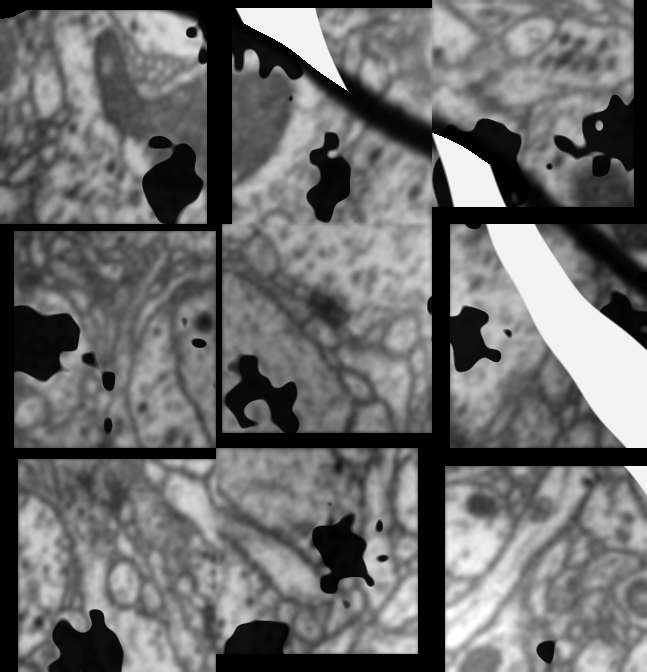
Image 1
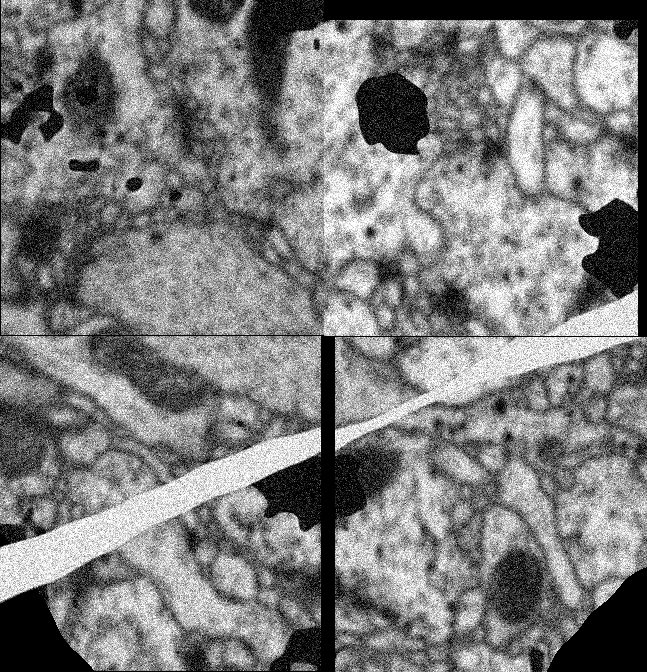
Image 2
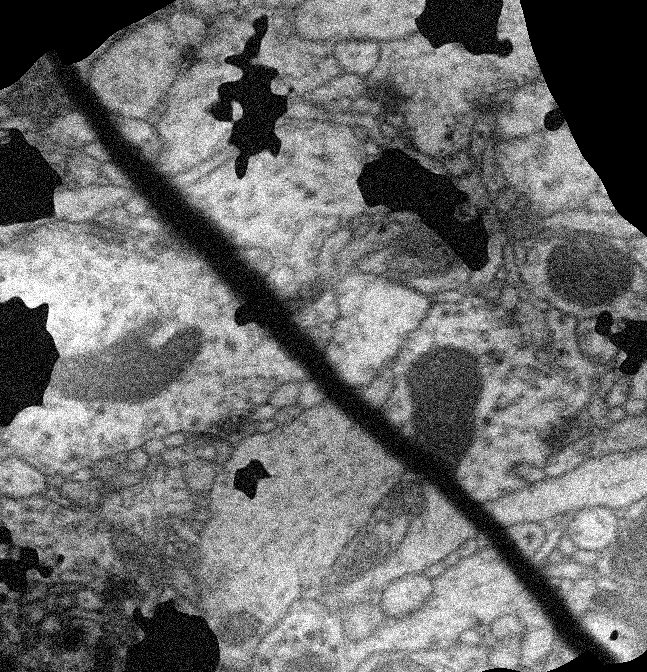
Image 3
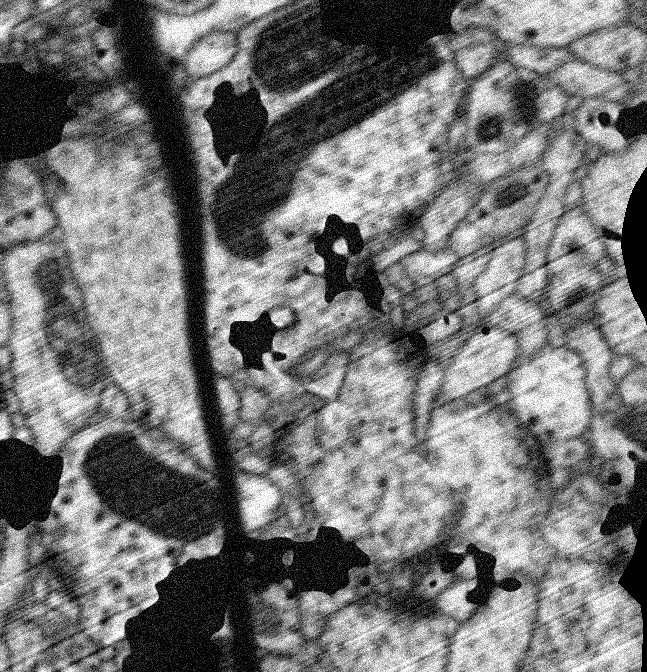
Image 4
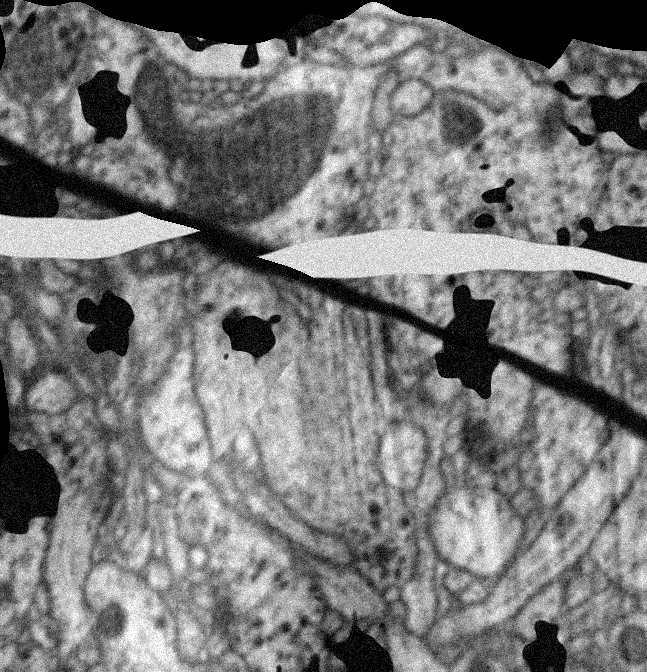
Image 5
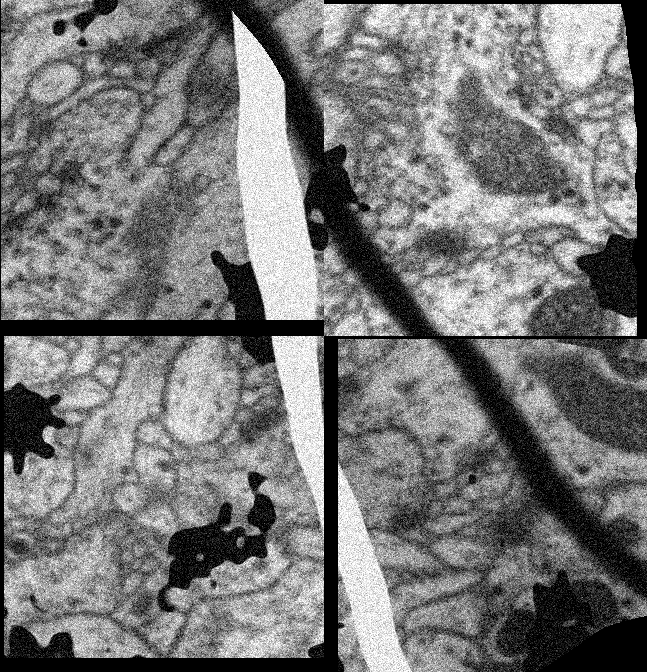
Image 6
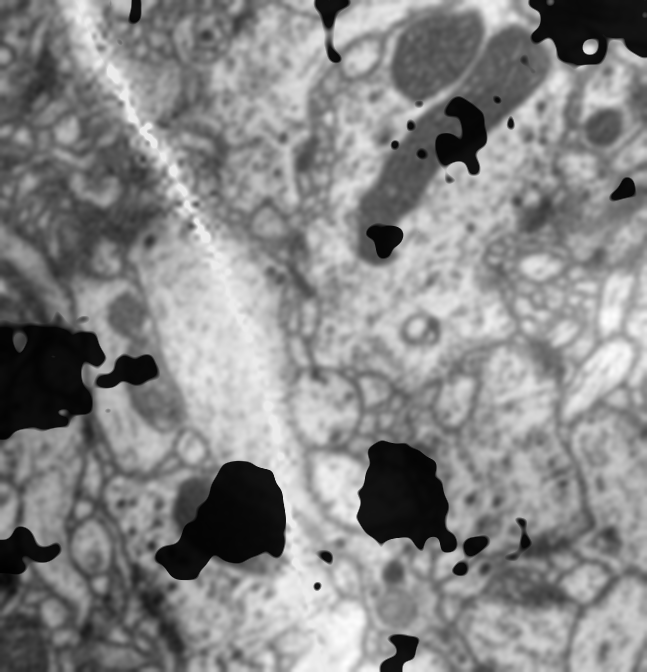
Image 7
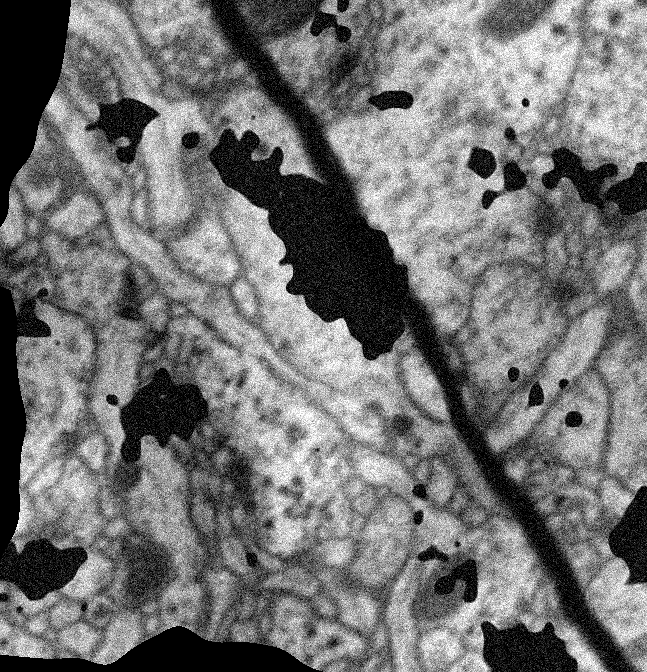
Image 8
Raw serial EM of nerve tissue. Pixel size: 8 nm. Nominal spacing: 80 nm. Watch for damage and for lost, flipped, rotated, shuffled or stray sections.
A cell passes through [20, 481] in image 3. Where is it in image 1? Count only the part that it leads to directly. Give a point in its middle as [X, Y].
[373, 76]

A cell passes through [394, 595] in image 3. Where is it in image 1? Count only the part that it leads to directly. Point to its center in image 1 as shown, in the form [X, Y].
[31, 412]

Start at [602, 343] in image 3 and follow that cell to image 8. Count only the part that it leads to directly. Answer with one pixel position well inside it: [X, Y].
[334, 553]

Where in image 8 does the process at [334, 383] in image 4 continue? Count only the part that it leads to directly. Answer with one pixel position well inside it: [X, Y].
[483, 27]

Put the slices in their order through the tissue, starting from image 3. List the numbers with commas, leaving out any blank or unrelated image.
3, 4, 7, 2, 6, 8, 5, 1

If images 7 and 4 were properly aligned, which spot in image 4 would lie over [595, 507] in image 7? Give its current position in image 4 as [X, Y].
[483, 523]

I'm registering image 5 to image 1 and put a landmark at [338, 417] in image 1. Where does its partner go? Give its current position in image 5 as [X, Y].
[376, 442]

